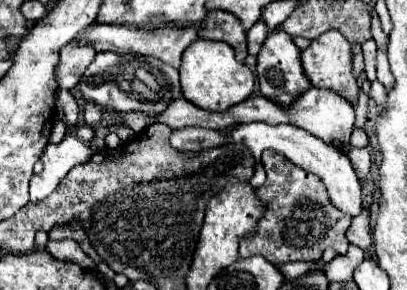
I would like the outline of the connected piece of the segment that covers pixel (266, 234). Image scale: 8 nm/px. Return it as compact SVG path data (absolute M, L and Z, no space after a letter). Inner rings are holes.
M275 150L263 152L263 168L267 172L267 180L261 188L257 188L259 198L267 204L267 212L261 218L257 230L241 240L239 254L241 258L261 254L273 266L297 262L297 260L319 260L325 248L333 248L337 254L347 252L345 232L351 224L351 218L345 218L327 196L325 184L315 176L293 162L289 162L283 154Z

